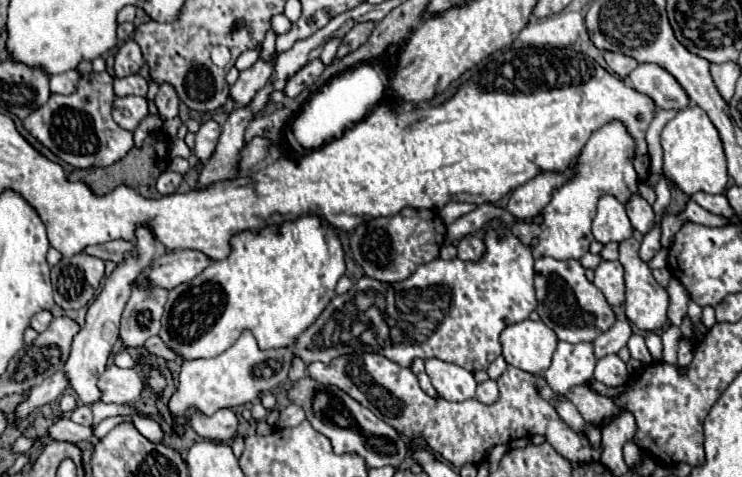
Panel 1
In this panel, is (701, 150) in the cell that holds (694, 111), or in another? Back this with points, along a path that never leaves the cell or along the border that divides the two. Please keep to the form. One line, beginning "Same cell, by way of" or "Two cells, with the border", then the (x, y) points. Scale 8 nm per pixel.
Same cell, by way of (694, 133)

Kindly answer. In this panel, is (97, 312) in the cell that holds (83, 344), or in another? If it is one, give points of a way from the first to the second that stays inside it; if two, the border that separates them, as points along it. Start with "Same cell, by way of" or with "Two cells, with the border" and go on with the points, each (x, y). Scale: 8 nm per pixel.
Same cell, by way of (89, 328)

